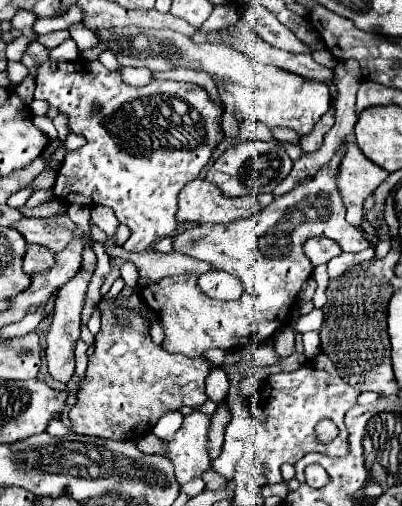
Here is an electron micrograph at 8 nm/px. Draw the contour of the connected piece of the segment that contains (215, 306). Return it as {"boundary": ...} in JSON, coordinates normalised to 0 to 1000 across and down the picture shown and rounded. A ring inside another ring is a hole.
{"boundary":[[[853,287],[833,302],[833,310],[813,326],[803,326],[774,358],[734,370],[704,389],[684,389],[669,409],[659,409],[649,421],[629,429],[604,429],[604,433],[555,441],[555,445],[485,445],[435,468],[435,496],[465,500],[485,512],[505,512],[525,520],[535,532],[575,540],[590,551],[600,551],[604,583],[590,595],[515,591],[515,583],[500,579],[500,571],[490,567],[490,543],[405,547],[396,559],[346,551],[346,563],[351,563],[346,571],[351,571],[361,599],[396,623],[396,630],[410,642],[405,690],[415,690],[420,698],[450,698],[465,706],[510,706],[520,690],[590,690],[590,686],[624,682],[634,674],[639,650],[644,650],[644,678],[654,678],[679,658],[689,658],[694,650],[714,642],[724,607],[749,575],[749,563],[779,540],[779,524],[774,516],[764,516],[764,504],[754,500],[754,476],[764,468],[784,468],[784,464],[823,468],[863,500],[888,500],[918,488],[918,476],[903,472],[898,457],[858,437],[853,397],[843,389],[843,374],[833,374],[833,326],[843,326],[848,306],[853,306]]]}

